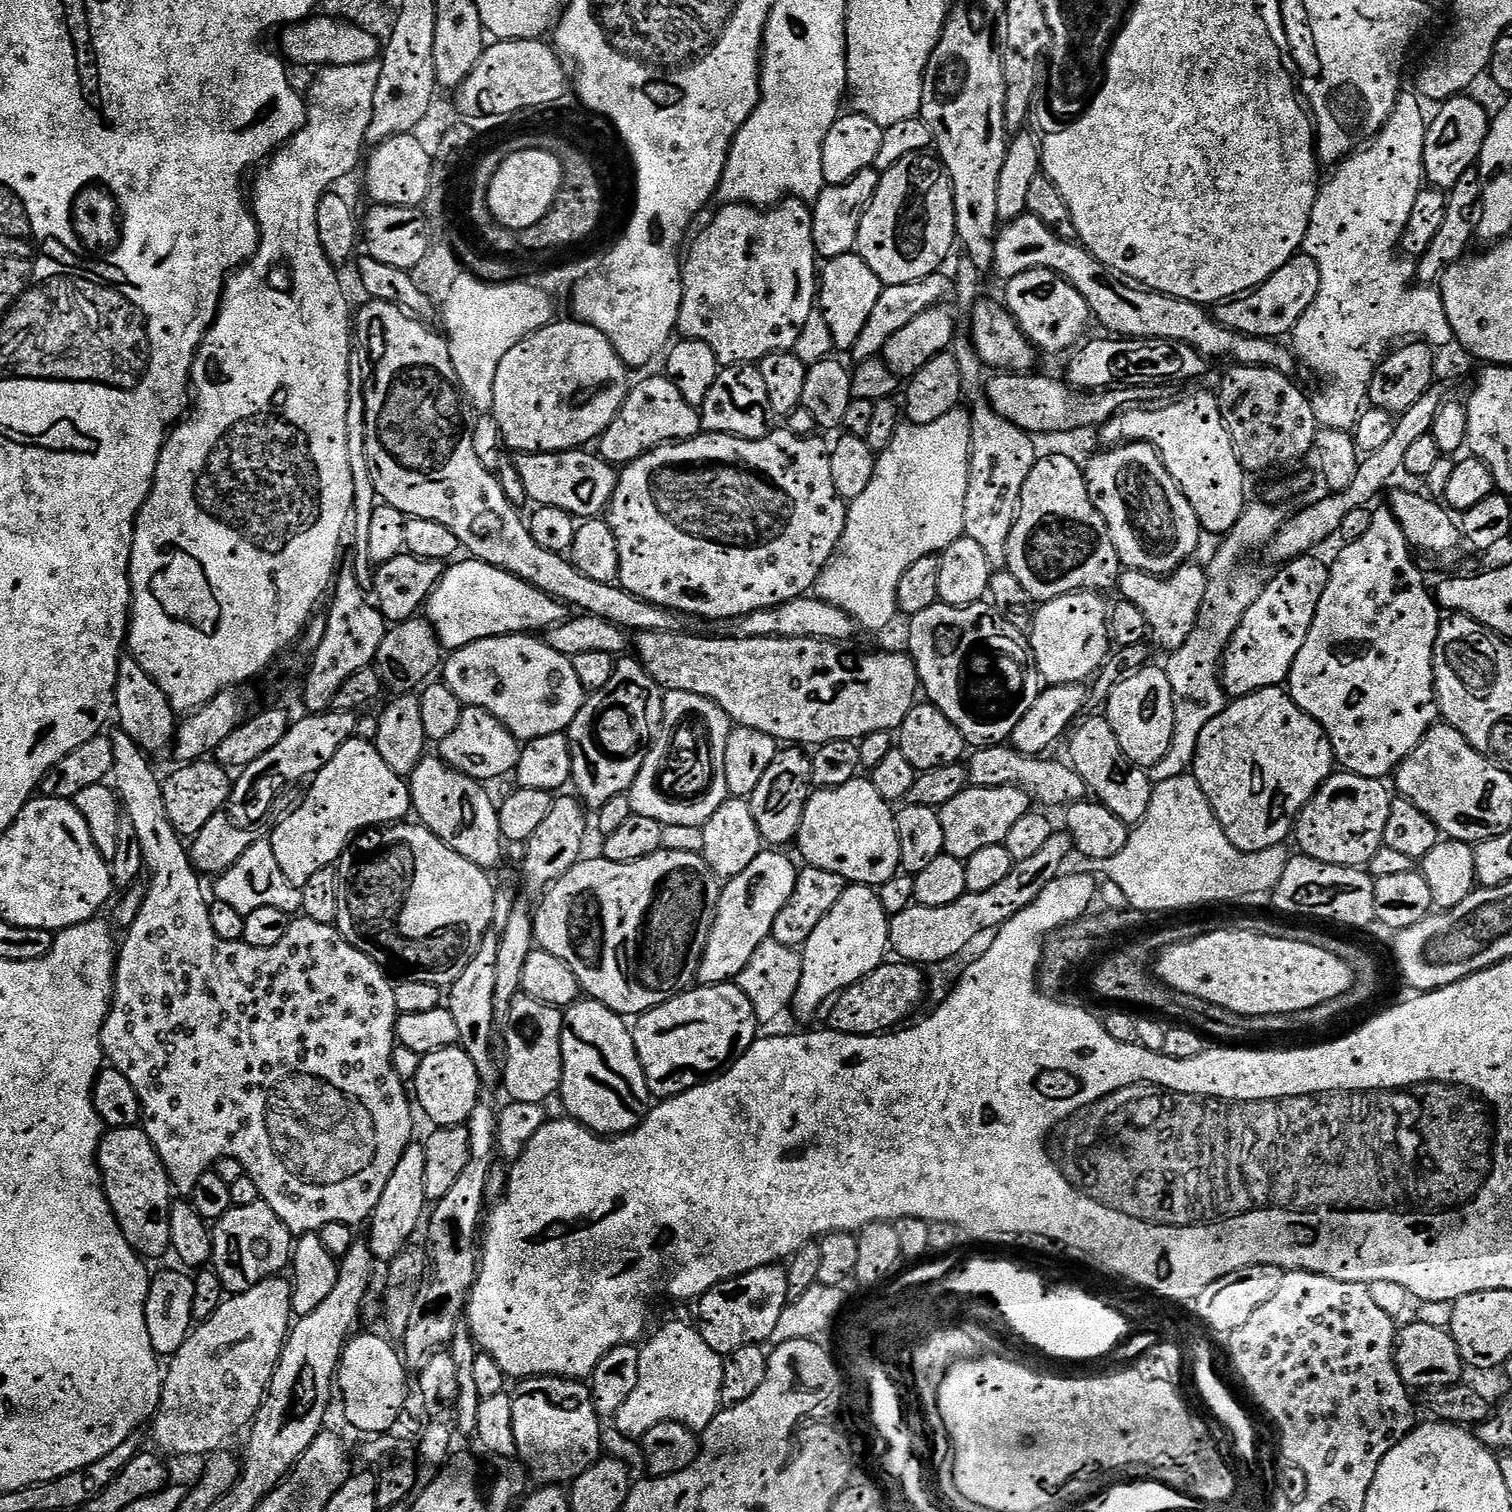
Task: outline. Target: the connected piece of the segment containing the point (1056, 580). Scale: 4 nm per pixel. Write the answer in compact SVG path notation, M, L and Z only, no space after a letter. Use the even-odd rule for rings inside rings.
M1056 452L1053 456L1041 455L1037 459L1025 485L1022 486L1016 520L1008 538L1007 554L1007 571L1012 572L1018 582L1022 582L1026 594L1030 594L1030 598L1037 602L1085 590L1104 594L1107 593L1107 588L1117 587L1122 571L1118 550L1114 546L1114 538L1110 538L1106 518L1102 518L1094 502L1090 502L1084 468L1074 457Z

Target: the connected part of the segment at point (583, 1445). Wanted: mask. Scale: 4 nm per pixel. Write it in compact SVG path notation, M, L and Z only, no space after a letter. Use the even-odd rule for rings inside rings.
M529 1376L521 1379L516 1388L516 1392L511 1393L512 1409L514 1410L514 1442L516 1443L516 1456L528 1467L529 1473L536 1476L548 1486L564 1486L573 1480L577 1480L583 1472L590 1470L590 1466L595 1460L601 1459L601 1431L602 1417L596 1412L596 1407L592 1401L592 1390L587 1383L579 1380L569 1380L566 1376Z

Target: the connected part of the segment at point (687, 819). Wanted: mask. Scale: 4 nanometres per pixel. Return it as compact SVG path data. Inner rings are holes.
M664 692L663 727L665 729L668 727L668 730L679 728L682 721L694 710L708 712L708 720L712 720L712 732L716 735L716 785L712 787L712 792L708 792L708 796L704 796L704 800L700 800L700 804L686 806L684 804L668 804L665 800L660 800L660 796L656 796L656 788L652 788L652 772L656 772L656 763L660 762L660 752L664 752L664 748L652 748L652 751L648 753L646 762L642 766L642 770L638 774L638 778L632 784L630 795L632 797L633 813L642 818L654 818L654 822L658 822L661 826L690 826L699 828L712 817L714 810L718 810L718 806L722 806L730 798L728 787L726 786L726 738L730 731L728 715L715 702L702 698L698 694Z

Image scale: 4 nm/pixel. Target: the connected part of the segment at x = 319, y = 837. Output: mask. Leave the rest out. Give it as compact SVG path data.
M370 740L346 741L342 750L316 773L311 784L312 789L304 796L304 805L294 809L270 835L278 867L299 889L318 870L333 867L357 834L403 821L407 817L404 815L412 812L407 779L382 762L382 754L378 754L375 743Z

